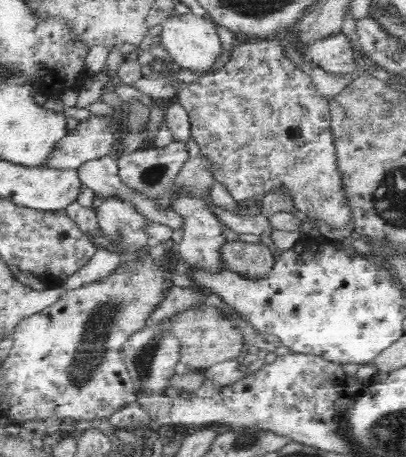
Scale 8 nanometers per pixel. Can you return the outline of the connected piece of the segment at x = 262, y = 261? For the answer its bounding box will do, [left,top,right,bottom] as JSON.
[222,241,275,279]

